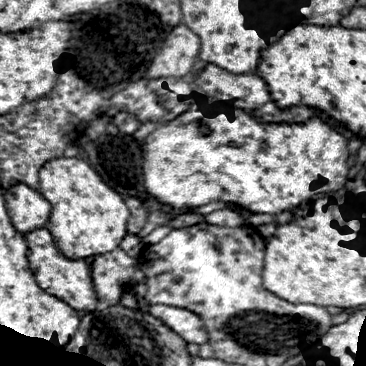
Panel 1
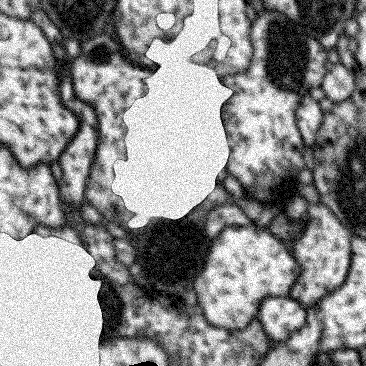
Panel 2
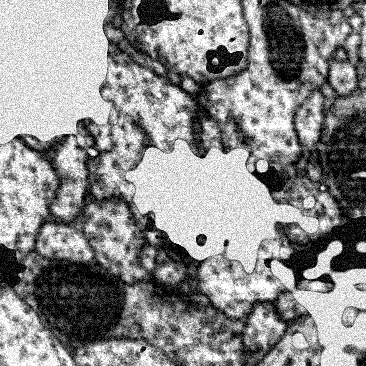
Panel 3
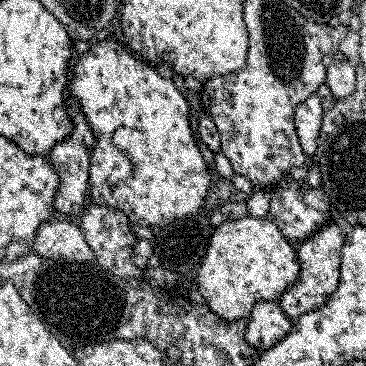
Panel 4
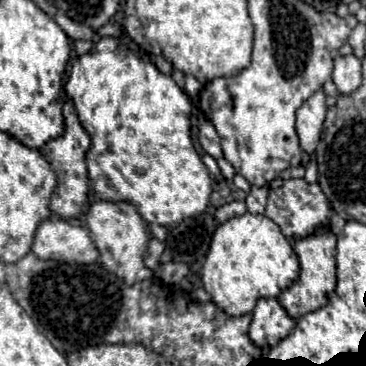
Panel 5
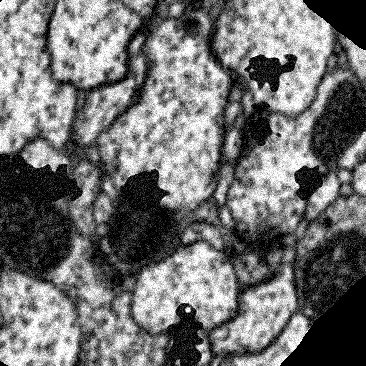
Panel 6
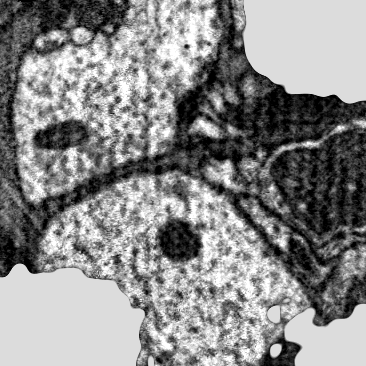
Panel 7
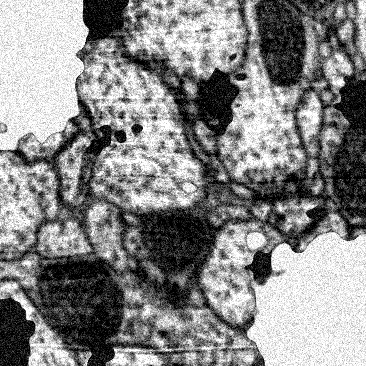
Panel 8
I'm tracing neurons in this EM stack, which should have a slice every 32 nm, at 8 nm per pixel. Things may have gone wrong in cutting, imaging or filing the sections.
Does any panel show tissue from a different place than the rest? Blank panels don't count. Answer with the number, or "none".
7

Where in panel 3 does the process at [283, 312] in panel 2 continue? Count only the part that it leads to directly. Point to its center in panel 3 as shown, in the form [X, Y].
[264, 329]

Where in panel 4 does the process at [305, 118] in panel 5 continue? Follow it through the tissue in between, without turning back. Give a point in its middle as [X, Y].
[308, 117]

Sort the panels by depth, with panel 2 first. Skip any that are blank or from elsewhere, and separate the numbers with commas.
2, 6, 8, 1, 4, 5, 3

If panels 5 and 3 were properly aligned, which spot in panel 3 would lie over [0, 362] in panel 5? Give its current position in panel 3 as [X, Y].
[6, 358]

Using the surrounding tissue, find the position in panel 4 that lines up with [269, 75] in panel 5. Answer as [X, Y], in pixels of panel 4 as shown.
[265, 77]

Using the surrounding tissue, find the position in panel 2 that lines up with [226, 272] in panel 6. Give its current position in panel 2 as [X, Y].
[267, 240]

